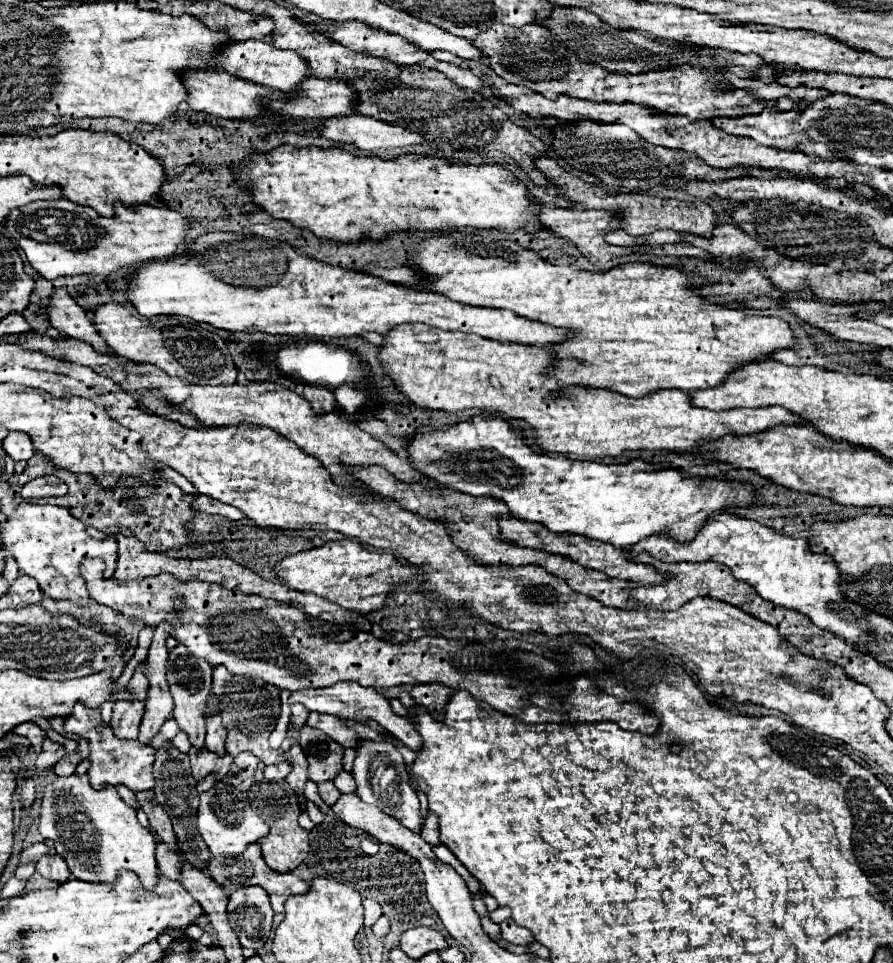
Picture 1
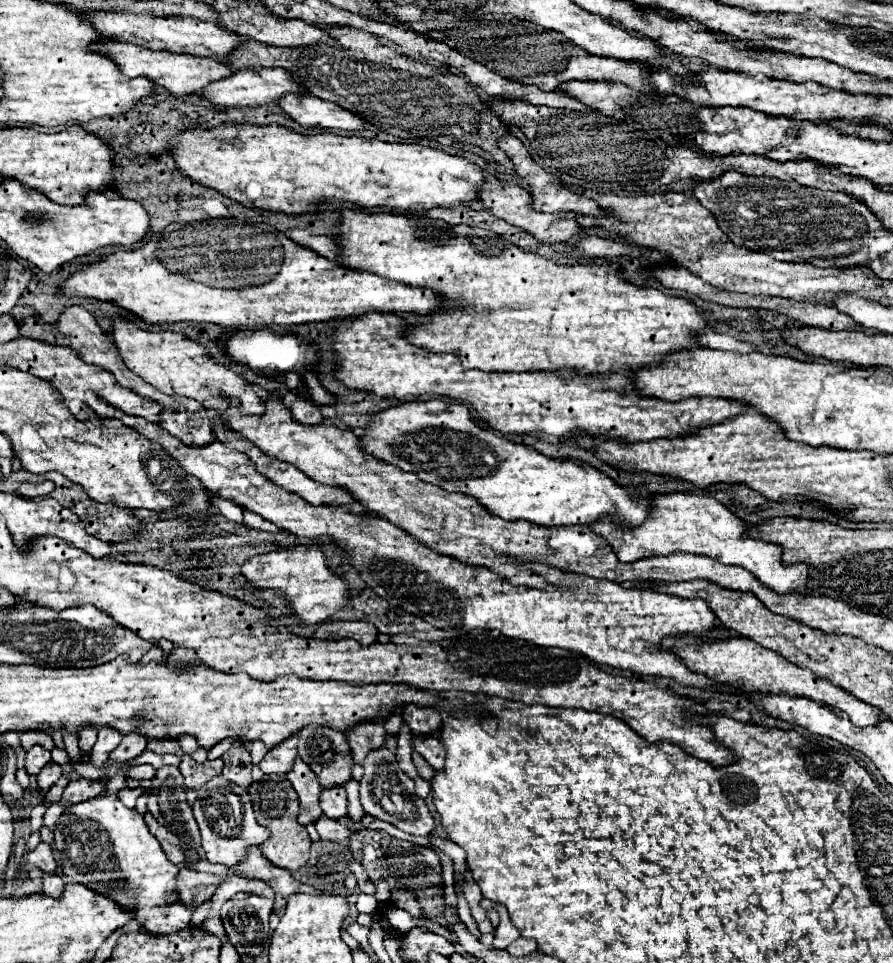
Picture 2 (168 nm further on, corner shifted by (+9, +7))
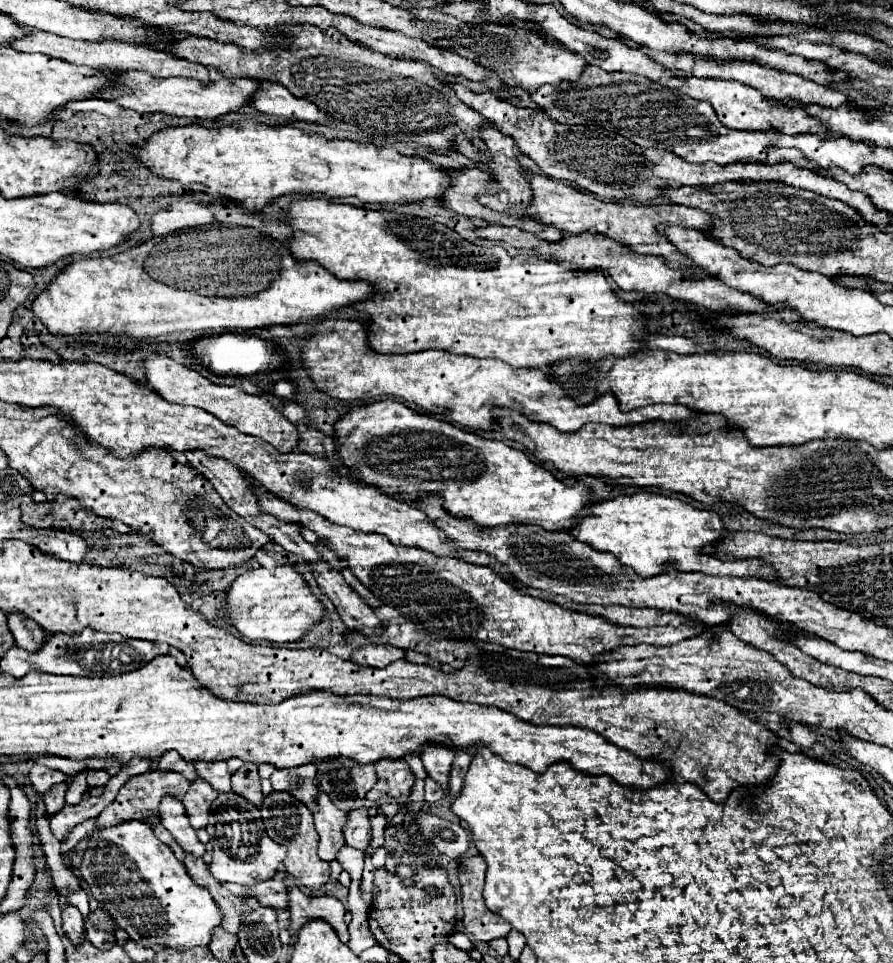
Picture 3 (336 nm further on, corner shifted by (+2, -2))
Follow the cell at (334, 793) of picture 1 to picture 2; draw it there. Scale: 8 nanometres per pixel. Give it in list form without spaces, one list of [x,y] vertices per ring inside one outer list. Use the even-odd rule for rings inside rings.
[[[322,788],[320,790],[320,808],[328,818],[336,820],[340,816],[346,816],[346,806],[348,806],[348,800],[346,800],[344,788]]]

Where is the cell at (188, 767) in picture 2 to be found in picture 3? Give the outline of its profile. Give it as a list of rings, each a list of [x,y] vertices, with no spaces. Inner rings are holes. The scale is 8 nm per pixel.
[[[197,779],[191,783],[189,791],[185,793],[185,797],[181,799],[185,813],[189,817],[189,823],[193,829],[203,829],[209,825],[209,807],[211,803],[217,799],[217,791],[211,789],[211,785],[207,785],[207,781]]]

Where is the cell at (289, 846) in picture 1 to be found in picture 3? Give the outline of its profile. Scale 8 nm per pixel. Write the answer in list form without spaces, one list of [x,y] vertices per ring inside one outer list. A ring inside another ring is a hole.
[[[279,803],[279,843],[287,847],[287,859],[283,861],[287,875],[299,879],[301,885],[305,885],[307,889],[321,889],[325,883],[329,883],[329,875],[331,875],[331,867],[325,861],[319,861],[317,855],[317,831],[313,827],[313,817],[311,811],[299,803]]]

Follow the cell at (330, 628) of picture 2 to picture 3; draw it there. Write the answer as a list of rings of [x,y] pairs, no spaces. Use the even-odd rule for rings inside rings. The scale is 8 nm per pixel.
[[[365,645],[353,653],[353,661],[357,665],[373,665],[373,667],[387,667],[397,659],[403,659],[405,651],[391,647],[391,645]]]

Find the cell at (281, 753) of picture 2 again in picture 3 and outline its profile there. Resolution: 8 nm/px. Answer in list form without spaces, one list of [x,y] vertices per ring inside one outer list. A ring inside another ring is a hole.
[[[303,765],[279,771],[271,777],[271,783],[275,791],[289,791],[297,801],[301,801],[309,809],[315,807],[315,797],[319,797],[321,793],[315,765]]]

